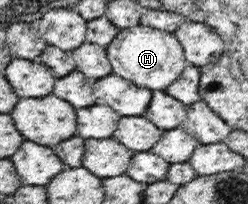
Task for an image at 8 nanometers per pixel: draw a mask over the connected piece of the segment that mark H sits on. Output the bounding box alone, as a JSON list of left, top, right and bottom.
[106,25,188,91]

